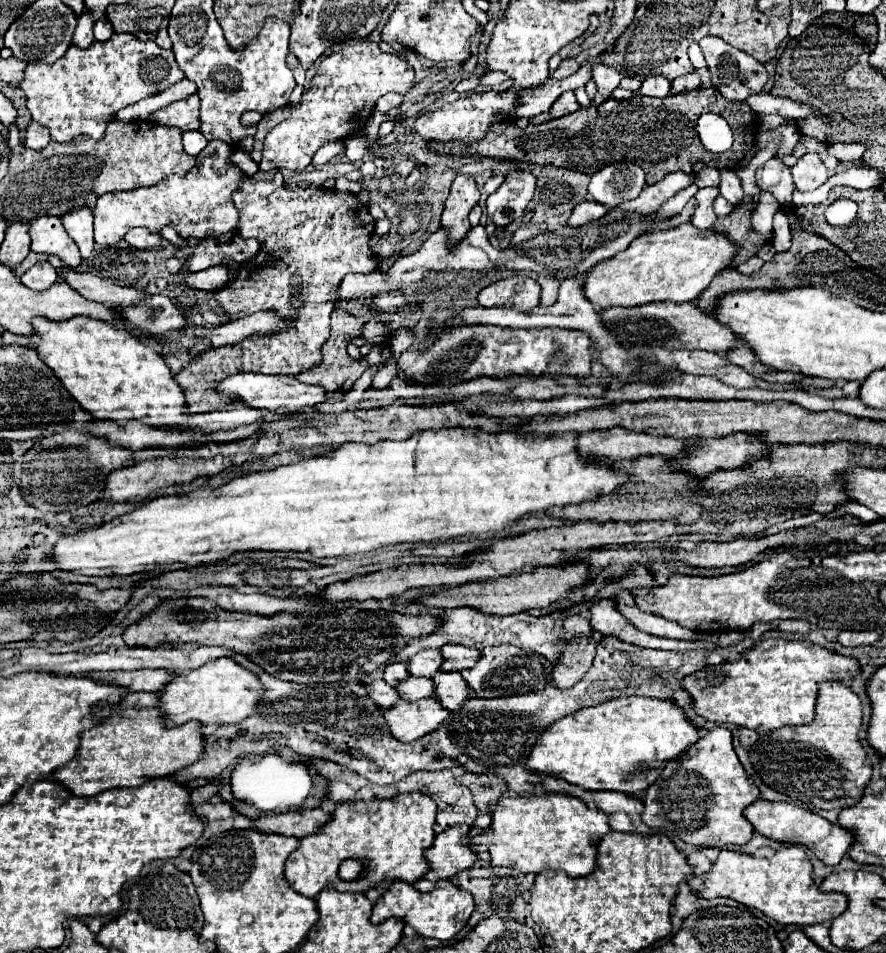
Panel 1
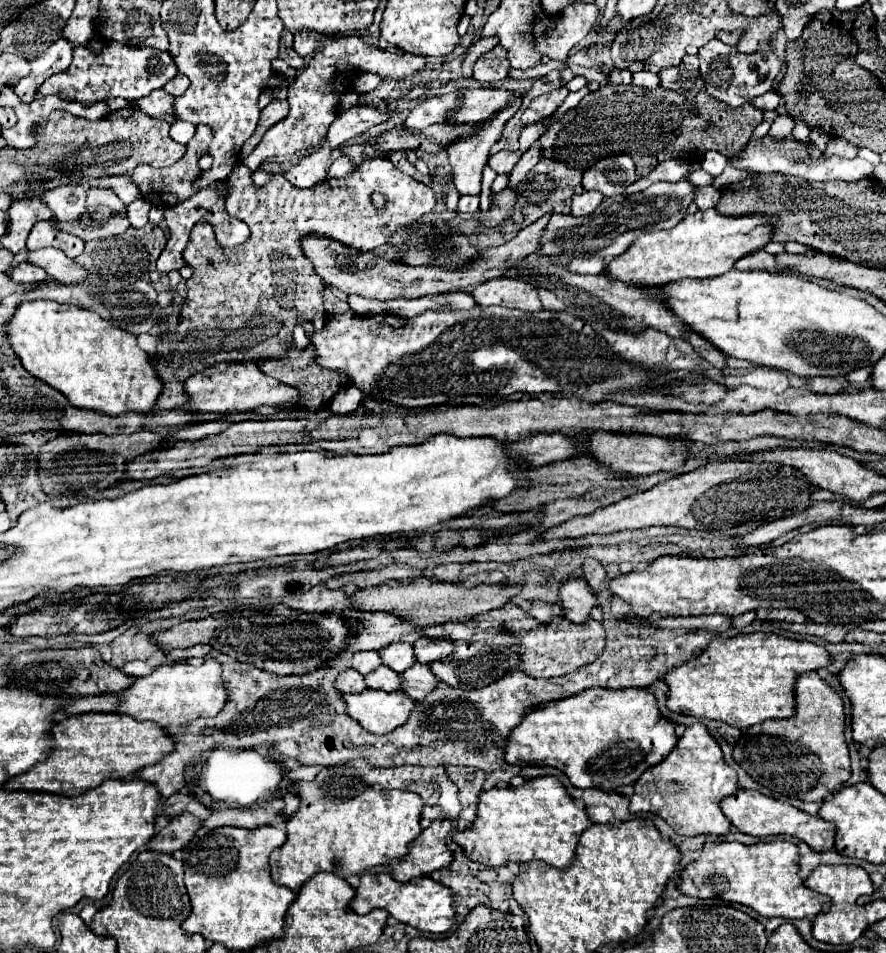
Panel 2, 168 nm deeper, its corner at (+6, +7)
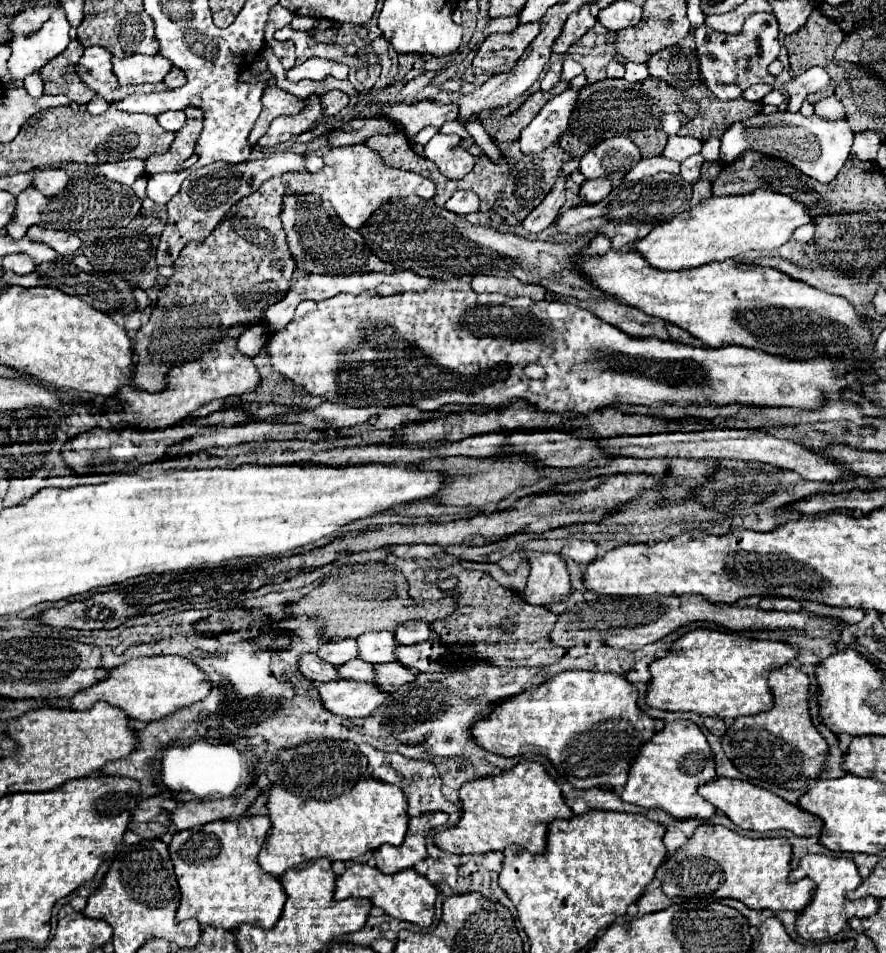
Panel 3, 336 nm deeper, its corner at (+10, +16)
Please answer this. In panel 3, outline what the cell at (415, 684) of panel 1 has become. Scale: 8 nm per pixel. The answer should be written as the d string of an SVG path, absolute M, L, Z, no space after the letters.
M355 658L339 666L339 676L359 680L359 682L375 682L375 666L361 658Z

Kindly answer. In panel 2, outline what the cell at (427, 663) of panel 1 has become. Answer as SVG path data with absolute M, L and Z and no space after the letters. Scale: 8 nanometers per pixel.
M391 643L383 649L379 649L379 657L381 657L381 663L387 665L389 669L395 669L397 673L403 673L405 669L409 669L413 663L415 663L415 657L413 657L413 647L409 643Z

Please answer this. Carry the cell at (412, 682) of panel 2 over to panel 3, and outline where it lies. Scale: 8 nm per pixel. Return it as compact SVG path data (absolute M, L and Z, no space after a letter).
M395 662L395 664L375 664L375 684L385 692L397 692L403 684L415 680L417 672Z

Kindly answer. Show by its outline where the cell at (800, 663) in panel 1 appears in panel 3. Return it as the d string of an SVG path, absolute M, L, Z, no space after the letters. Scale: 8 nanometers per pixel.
M693 628L681 636L665 658L657 658L651 666L651 684L647 704L659 710L683 710L721 720L753 716L771 710L773 692L767 684L769 674L793 662L799 654L797 646L779 640L755 640L731 632Z

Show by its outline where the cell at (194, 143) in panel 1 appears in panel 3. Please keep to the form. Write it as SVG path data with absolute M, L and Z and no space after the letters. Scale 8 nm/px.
M163 112L157 116L157 122L167 130L167 132L179 132L185 124L185 112Z

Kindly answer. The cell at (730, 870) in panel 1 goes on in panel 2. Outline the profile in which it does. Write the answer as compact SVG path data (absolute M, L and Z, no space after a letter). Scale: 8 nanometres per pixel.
M707 839L701 855L679 873L677 889L689 897L719 897L729 903L739 903L755 909L763 917L813 919L813 915L827 911L831 903L821 893L807 889L797 873L799 849L791 841L743 845L737 841Z

